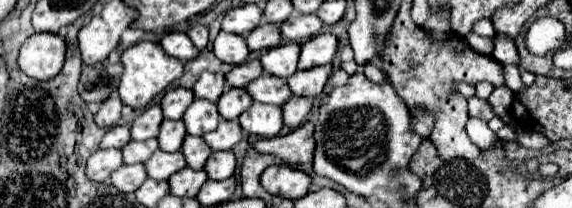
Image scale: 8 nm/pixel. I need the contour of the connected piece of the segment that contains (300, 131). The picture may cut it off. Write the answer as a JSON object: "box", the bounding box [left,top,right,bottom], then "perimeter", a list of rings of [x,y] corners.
{"box":[254,123,314,165],"perimeter":[[[304,123],[286,135],[260,139],[254,143],[254,149],[262,155],[276,155],[286,165],[308,163],[314,157],[314,125]]]}

